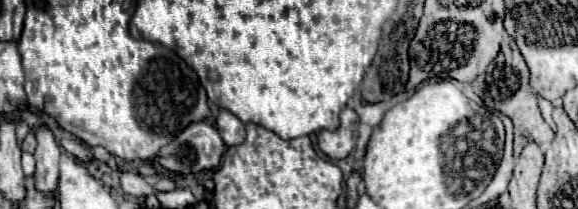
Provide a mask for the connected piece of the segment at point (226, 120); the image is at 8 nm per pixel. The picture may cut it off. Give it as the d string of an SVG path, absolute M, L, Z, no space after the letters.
M222 109L220 115L216 117L216 129L220 131L220 137L224 139L226 145L240 145L246 137L244 123L226 109Z

